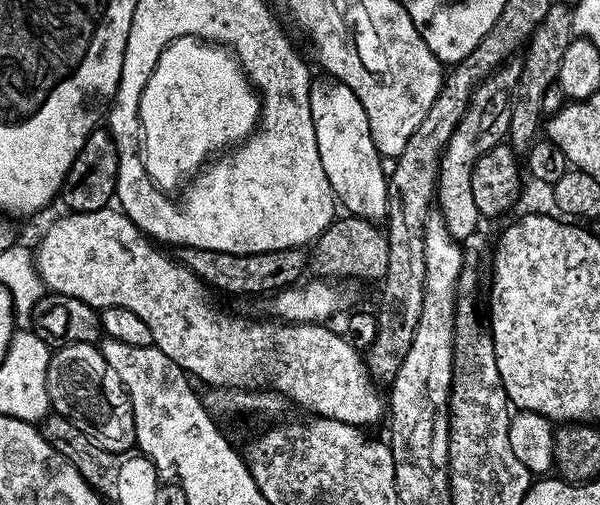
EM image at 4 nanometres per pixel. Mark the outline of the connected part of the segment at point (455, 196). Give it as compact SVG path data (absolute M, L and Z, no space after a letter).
M520 59L507 60L473 91L471 102L467 106L467 114L459 118L459 126L455 126L455 134L451 134L441 155L441 165L437 171L435 204L447 230L458 242L465 242L465 239L476 230L477 220L482 219L481 211L475 206L475 198L471 194L471 174L475 170L475 162L479 162L479 158L483 158L487 150L502 143L509 135L511 102L520 73Z

